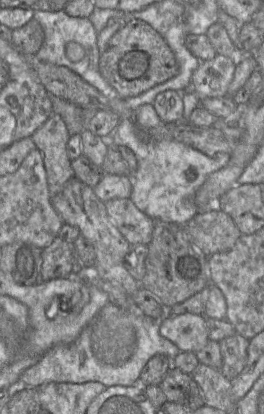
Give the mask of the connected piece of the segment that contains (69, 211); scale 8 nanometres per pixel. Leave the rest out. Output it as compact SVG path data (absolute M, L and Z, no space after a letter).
M54 112L31 136L36 148L43 155L51 204L63 223L78 228L80 234L94 247L96 259L91 272L97 277L122 287L129 296L132 296L141 285L126 268L125 256L131 245L112 222L105 203L96 196L93 188L76 177L67 155L69 137L65 123L59 114Z

